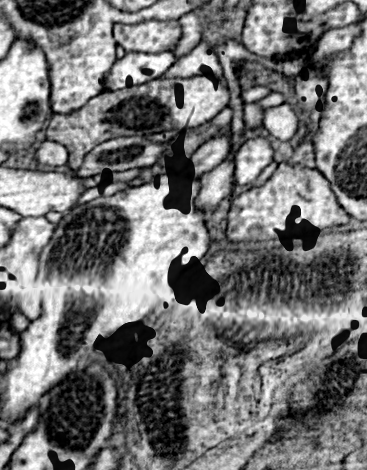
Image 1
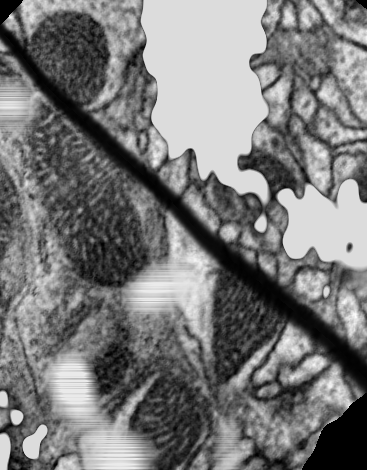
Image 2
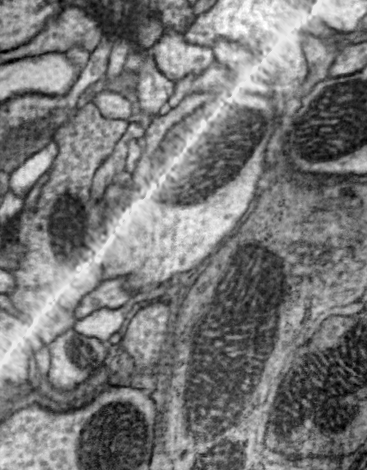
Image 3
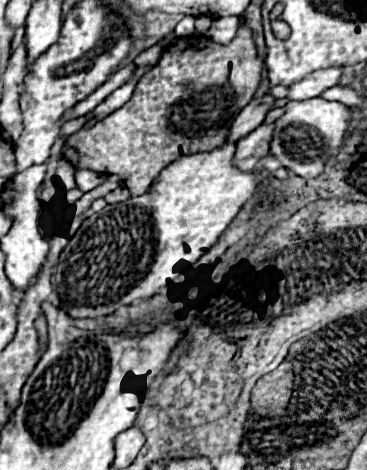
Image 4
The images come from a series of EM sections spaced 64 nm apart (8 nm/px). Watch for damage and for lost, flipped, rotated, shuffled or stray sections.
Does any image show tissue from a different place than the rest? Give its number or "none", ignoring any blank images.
none

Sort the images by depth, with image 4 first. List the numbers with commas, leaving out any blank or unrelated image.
4, 3, 2, 1

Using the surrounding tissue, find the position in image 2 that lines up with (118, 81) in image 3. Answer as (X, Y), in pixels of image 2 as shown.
(319, 309)

